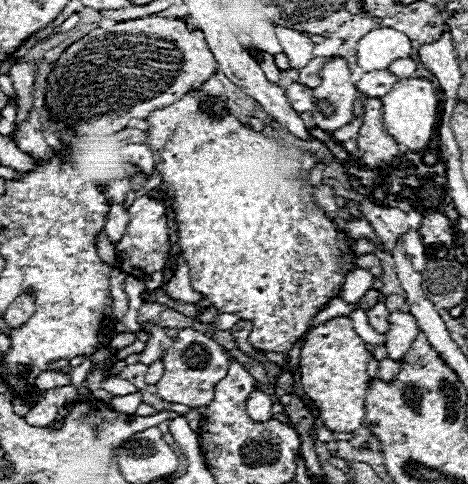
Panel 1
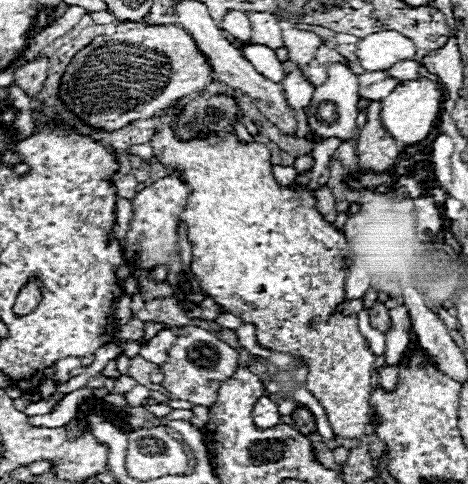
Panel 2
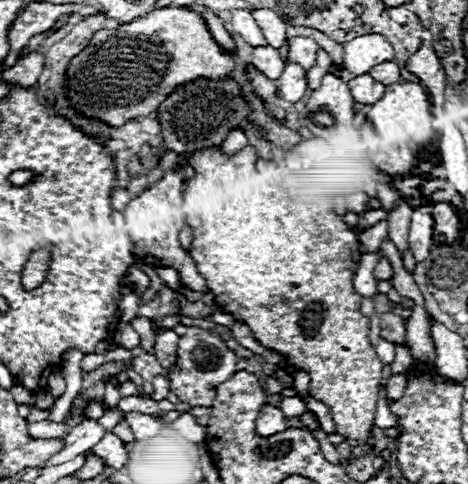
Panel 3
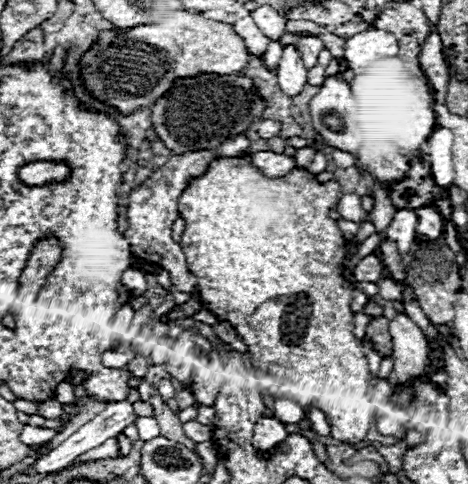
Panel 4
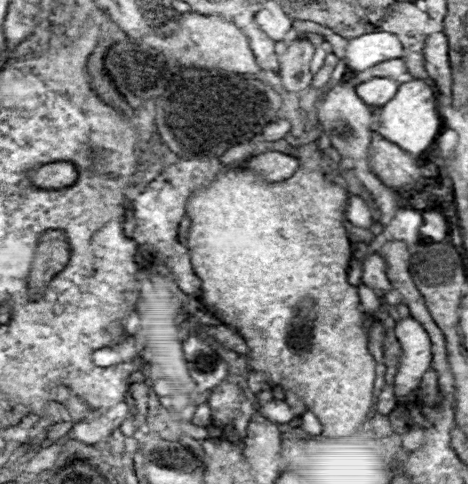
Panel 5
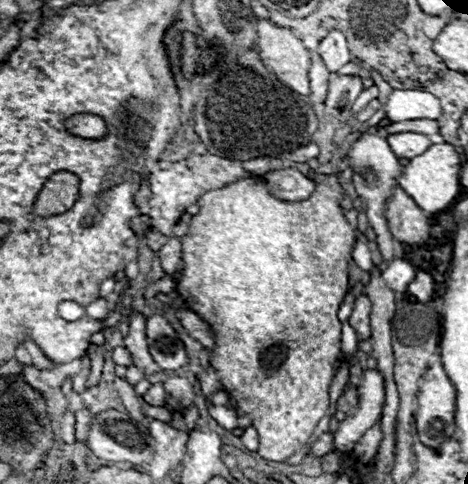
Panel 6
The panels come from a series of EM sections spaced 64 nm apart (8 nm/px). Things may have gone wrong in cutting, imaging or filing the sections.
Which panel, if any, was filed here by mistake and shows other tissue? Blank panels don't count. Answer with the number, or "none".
none

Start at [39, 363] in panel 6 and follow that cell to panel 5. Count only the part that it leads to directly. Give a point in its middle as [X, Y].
[75, 405]

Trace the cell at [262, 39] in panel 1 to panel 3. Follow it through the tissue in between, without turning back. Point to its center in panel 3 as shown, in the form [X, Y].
[274, 29]

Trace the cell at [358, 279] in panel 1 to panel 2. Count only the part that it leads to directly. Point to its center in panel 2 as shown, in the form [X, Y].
[358, 281]

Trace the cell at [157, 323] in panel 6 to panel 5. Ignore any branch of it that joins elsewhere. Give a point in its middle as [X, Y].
[207, 367]

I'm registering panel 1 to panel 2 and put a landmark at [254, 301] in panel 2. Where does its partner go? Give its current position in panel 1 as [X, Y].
[245, 301]

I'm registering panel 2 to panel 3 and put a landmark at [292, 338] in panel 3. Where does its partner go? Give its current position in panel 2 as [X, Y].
[291, 342]

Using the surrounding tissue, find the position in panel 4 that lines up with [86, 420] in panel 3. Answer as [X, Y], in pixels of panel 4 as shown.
[89, 421]

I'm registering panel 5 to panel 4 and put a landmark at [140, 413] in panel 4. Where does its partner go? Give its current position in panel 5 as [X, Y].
[134, 411]

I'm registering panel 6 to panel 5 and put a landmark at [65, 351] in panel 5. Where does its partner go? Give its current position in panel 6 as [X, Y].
[37, 293]

